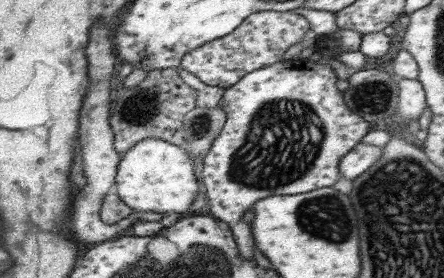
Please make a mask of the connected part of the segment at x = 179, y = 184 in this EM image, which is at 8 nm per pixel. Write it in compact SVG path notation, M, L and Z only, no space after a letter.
M161 138L142 142L124 155L116 184L118 195L132 210L171 213L171 220L193 214L190 207L202 191L196 177L196 164L186 147Z

